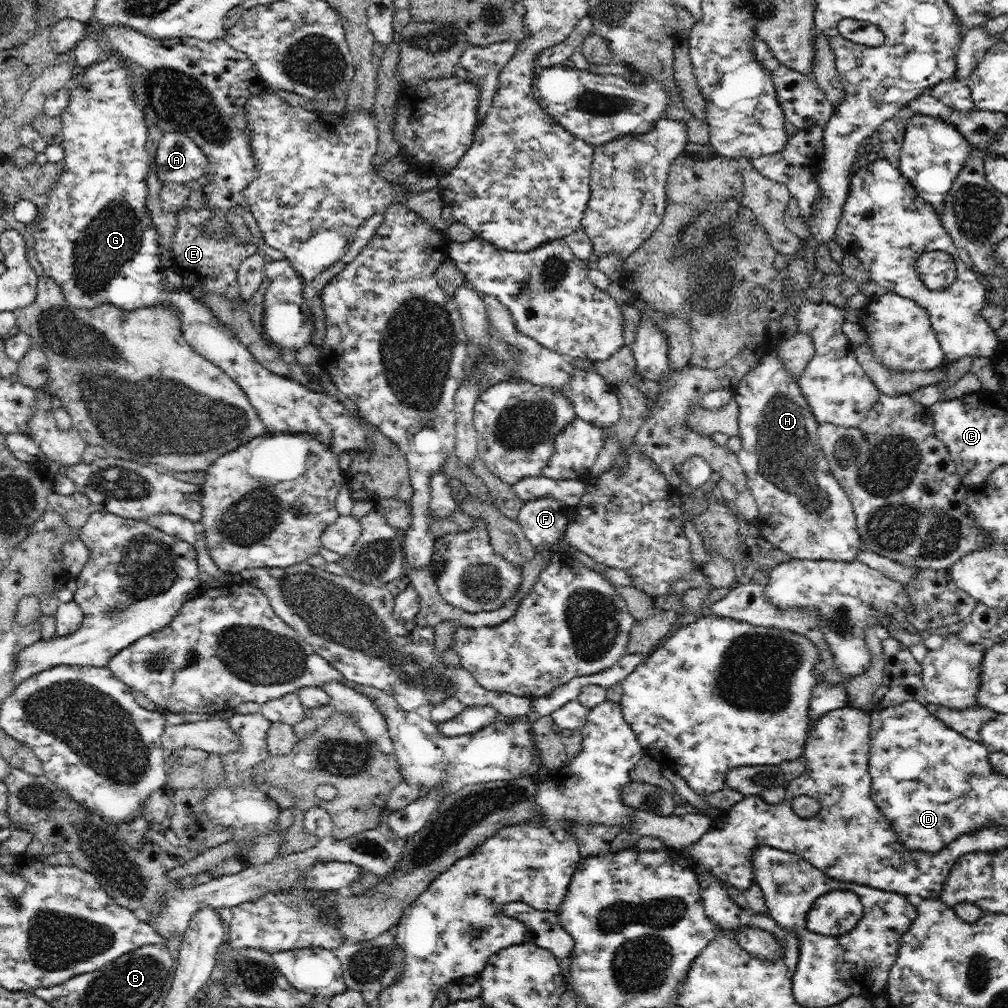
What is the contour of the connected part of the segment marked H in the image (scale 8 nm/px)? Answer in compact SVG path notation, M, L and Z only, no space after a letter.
M776 350L760 355L758 367L752 368L740 380L733 393L738 403L738 425L742 448L737 452L738 462L744 469L747 482L756 504L758 516L752 520L759 536L798 560L830 560L852 562L863 544L857 529L857 520L850 497L842 490L830 470L829 462L818 441L819 422L798 381L792 379L782 365Z

